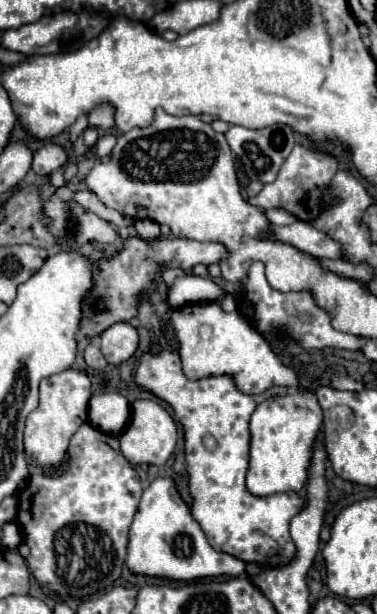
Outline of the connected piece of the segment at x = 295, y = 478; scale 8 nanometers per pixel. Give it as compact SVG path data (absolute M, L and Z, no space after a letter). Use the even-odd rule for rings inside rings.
M297 389L285 397L271 397L271 405L263 403L255 409L251 415L249 431L251 431L251 461L249 461L249 471L247 471L247 489L257 495L273 495L273 493L283 493L283 491L301 491L307 483L309 477L309 467L311 467L311 453L313 453L313 443L321 431L323 425L323 409L319 409L319 401L313 391L307 389Z

